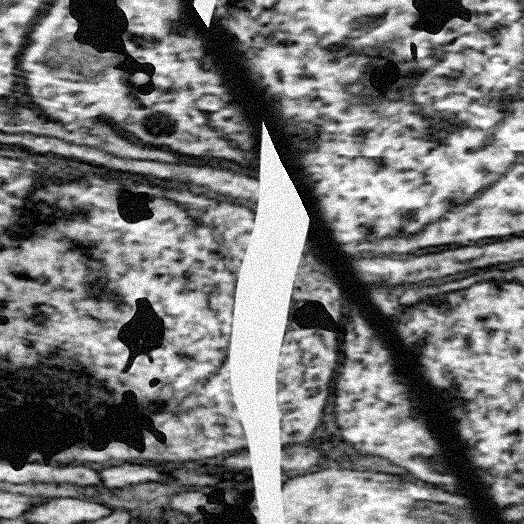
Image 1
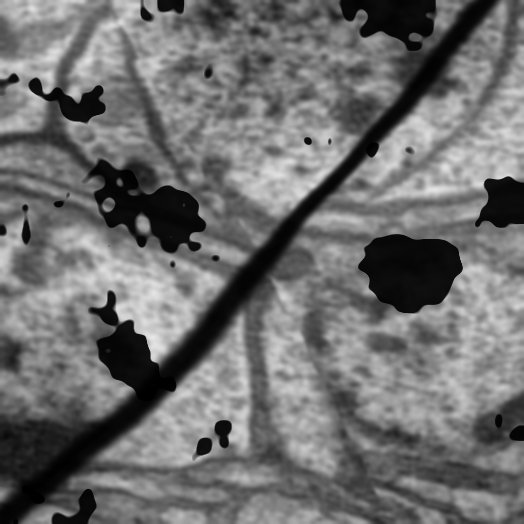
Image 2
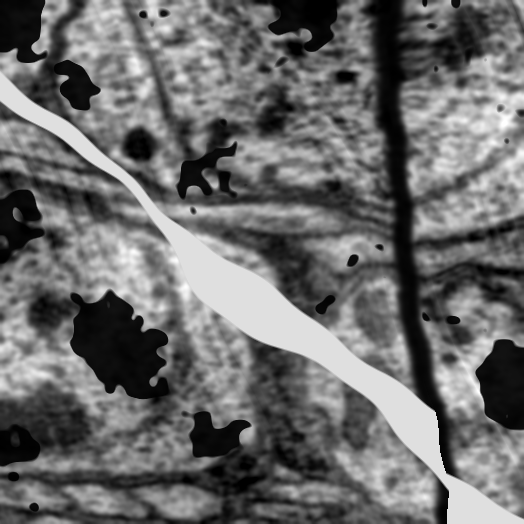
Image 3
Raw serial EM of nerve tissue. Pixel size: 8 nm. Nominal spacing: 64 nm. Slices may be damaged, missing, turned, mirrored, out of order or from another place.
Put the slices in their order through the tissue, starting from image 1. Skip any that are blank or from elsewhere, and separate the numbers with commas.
1, 2, 3

